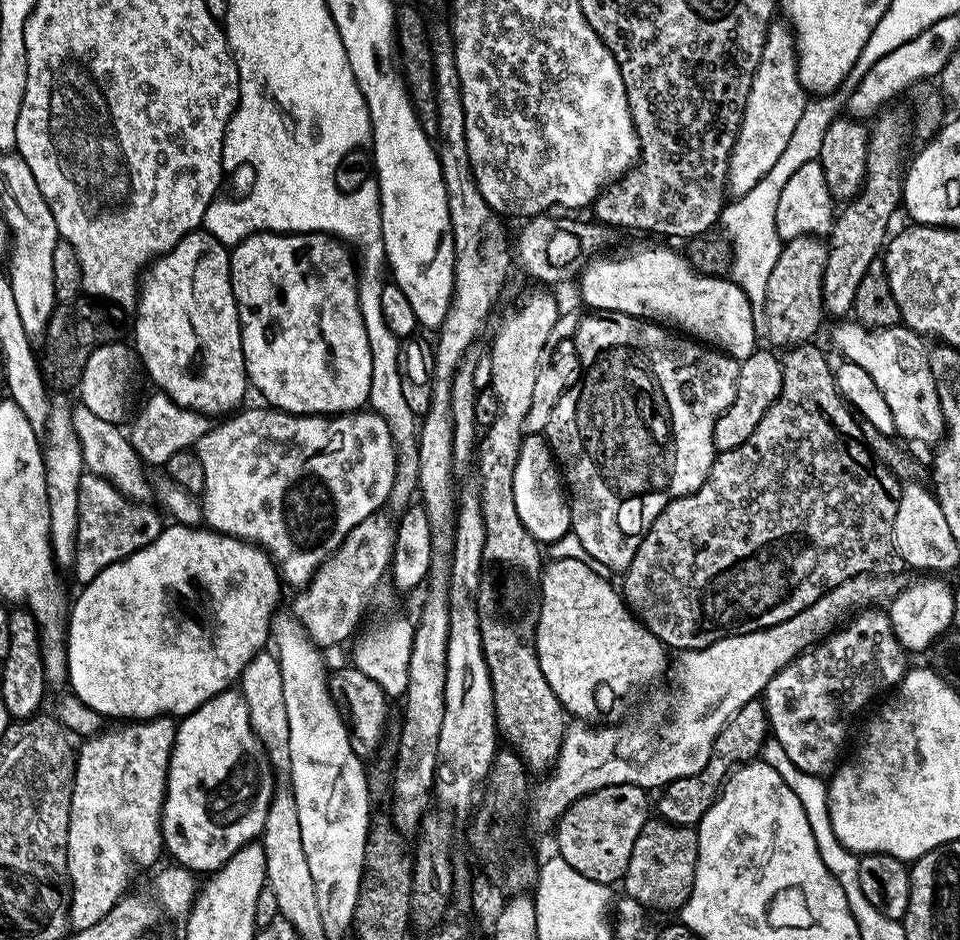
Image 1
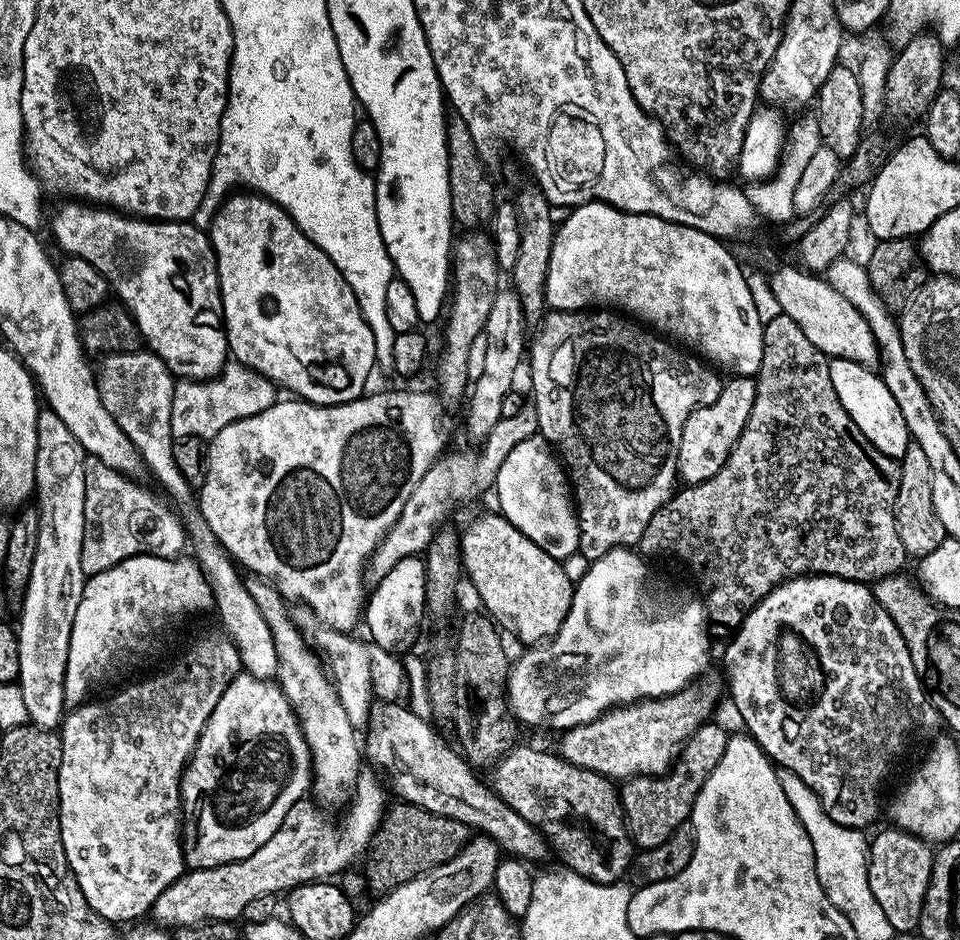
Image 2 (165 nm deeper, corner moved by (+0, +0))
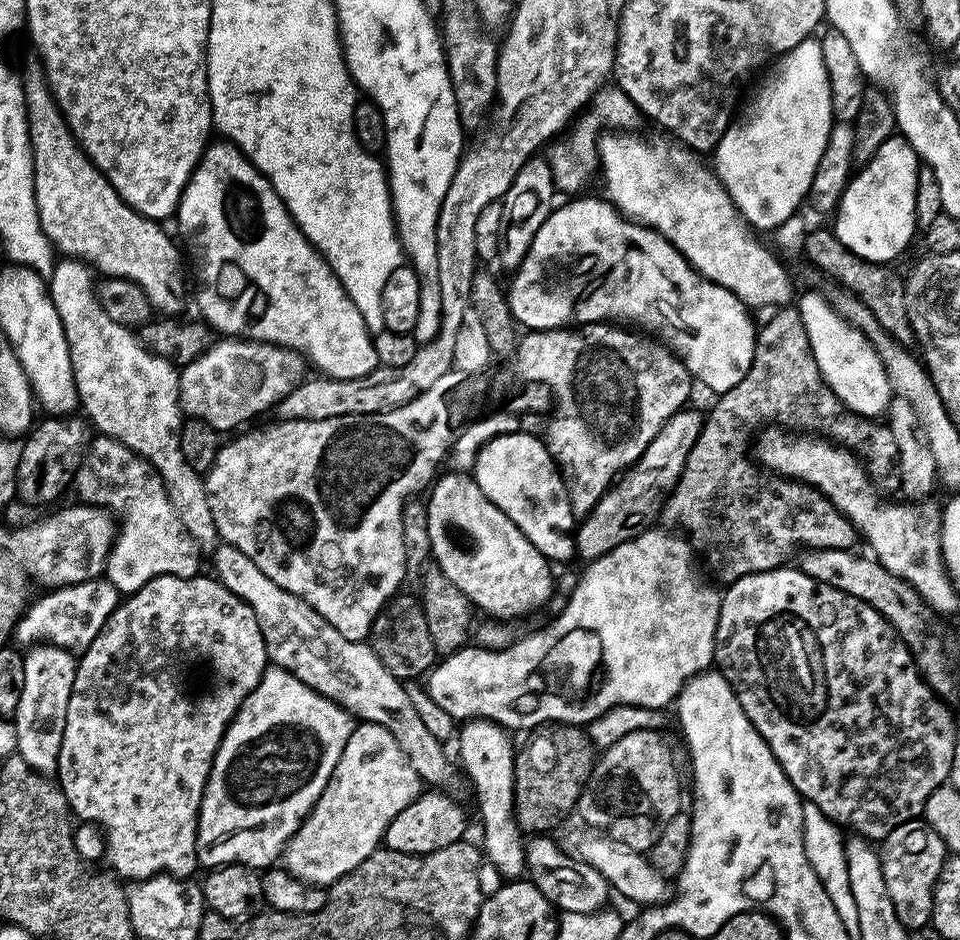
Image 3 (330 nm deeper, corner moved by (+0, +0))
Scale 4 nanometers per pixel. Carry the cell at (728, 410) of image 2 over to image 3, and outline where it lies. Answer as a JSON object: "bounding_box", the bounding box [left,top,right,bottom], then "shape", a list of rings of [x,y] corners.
{"bounding_box":[574,406,705,562],"shape":[[[692,406],[681,408],[667,420],[639,462],[623,473],[596,503],[594,510],[579,521],[574,532],[577,557],[581,556],[584,562],[602,558],[614,550],[614,546],[622,546],[622,542],[638,538],[638,534],[649,531],[659,521],[660,512],[668,501],[668,495],[676,489],[705,421],[705,417],[699,416]]]}

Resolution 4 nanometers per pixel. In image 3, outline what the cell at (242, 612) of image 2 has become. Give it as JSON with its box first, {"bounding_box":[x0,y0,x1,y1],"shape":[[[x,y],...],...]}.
{"bounding_box":[50,258,218,554],"shape":[[[75,258],[61,259],[50,273],[50,295],[66,330],[83,415],[97,433],[122,442],[155,466],[182,526],[186,526],[196,547],[204,554],[215,553],[218,537],[204,476],[190,470],[186,458],[182,458],[177,369],[168,360],[149,352],[133,329],[122,327],[102,310],[96,297],[97,281],[92,276],[93,269]]]}

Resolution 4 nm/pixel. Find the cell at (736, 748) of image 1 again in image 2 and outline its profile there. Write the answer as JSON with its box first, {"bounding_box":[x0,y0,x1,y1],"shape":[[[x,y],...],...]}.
{"bounding_box":[619,722,730,849],"shape":[[[705,722],[690,734],[684,741],[673,765],[661,776],[633,776],[619,785],[620,809],[624,811],[624,824],[628,827],[628,836],[637,849],[658,846],[658,842],[666,842],[668,836],[673,836],[675,832],[681,831],[689,823],[692,807],[714,766],[726,752],[726,742],[730,733],[720,724],[715,722]]]}

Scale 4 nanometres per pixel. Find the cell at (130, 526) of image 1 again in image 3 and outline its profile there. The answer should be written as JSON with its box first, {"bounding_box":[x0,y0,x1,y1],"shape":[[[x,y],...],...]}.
{"bounding_box":[74,434,202,594],"shape":[[[103,434],[93,439],[76,475],[74,492],[80,495],[77,497],[85,504],[97,504],[99,508],[107,508],[118,521],[116,538],[108,552],[106,578],[121,594],[137,592],[139,588],[146,586],[146,582],[159,576],[189,577],[201,571],[202,553],[190,538],[186,526],[182,526],[159,472],[153,464],[148,463],[143,456],[131,452],[122,442]]]}

